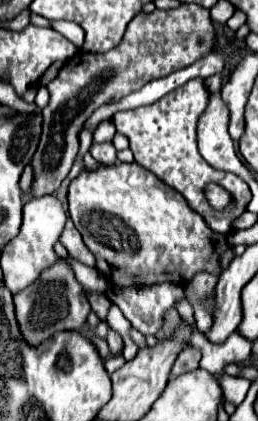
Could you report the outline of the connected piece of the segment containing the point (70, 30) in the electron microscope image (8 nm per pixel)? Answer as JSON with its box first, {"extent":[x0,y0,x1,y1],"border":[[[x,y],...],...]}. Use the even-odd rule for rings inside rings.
{"extent":[52,20,84,50],"border":[[[58,20],[58,22],[52,22],[52,24],[54,24],[54,30],[58,30],[62,36],[66,36],[78,50],[82,48],[82,44],[84,44],[84,30],[76,22],[62,22],[62,20]]]}

